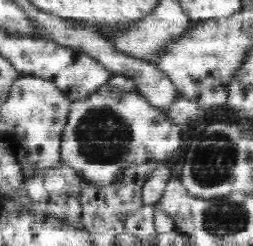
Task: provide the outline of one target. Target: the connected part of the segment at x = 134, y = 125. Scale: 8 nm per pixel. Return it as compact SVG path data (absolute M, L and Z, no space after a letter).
M105 85L82 100L73 101L67 122L61 132L61 164L75 168L85 180L95 185L109 185L116 181L127 168L145 162L174 162L174 154L181 142L181 126L164 116L161 108L152 106L137 91L119 91Z

